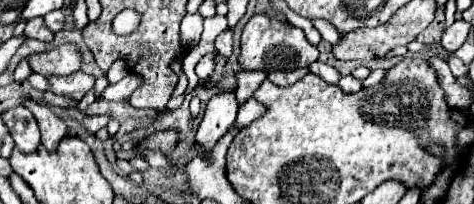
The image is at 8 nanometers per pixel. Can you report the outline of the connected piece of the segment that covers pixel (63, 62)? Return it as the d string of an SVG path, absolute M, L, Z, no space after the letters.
M64 43L52 51L30 55L30 67L42 75L70 75L80 71L82 53L74 43Z

